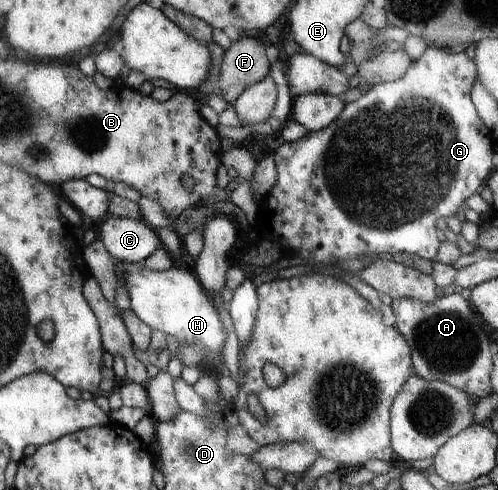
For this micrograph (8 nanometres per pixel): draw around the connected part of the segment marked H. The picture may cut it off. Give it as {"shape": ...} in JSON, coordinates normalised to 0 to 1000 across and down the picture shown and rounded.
{"shape":[[[245,535],[249,541],[249,586],[257,598],[259,629],[281,655],[303,673],[325,678],[343,698],[343,708],[363,749],[410,753],[424,763],[458,765],[442,716],[454,692],[454,671],[438,649],[414,594],[402,586],[384,551],[341,545],[337,553],[301,553],[279,537]]]}

